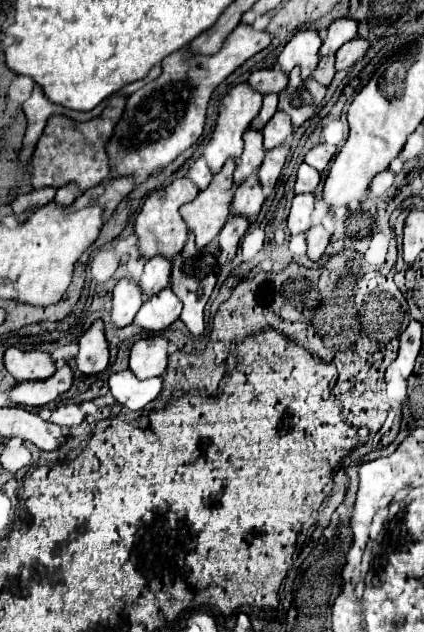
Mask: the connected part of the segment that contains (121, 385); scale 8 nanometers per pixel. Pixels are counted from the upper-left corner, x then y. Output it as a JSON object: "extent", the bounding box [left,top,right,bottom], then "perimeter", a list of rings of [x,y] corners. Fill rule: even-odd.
{"extent":[109,369,163,411],"perimeter":[[[129,369],[113,373],[109,377],[109,389],[113,397],[117,399],[117,403],[125,405],[131,411],[143,409],[149,401],[153,401],[161,393],[161,387],[163,387],[161,377],[141,381]]]}

